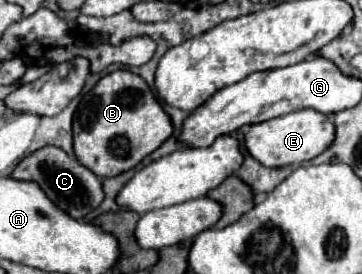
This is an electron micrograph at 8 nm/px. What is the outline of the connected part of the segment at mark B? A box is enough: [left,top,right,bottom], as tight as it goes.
[74,69,170,179]

